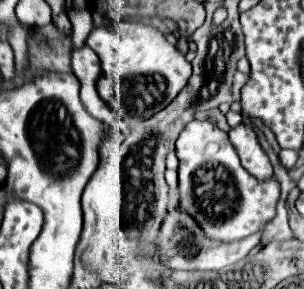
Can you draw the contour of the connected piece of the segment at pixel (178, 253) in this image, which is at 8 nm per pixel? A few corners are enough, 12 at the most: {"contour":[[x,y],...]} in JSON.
{"contour":[[171,210],[159,252],[173,270],[221,270],[243,260],[261,234],[235,244],[207,240]]}

